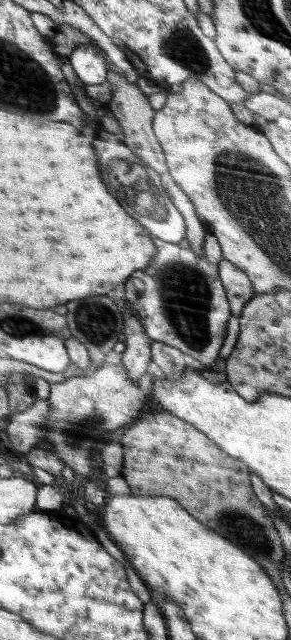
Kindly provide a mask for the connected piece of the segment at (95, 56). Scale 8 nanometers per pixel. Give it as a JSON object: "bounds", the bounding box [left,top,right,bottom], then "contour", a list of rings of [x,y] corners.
{"bounds":[69,45,109,85],"contour":[[[81,45],[70,54],[69,60],[84,84],[94,85],[107,81],[109,60],[101,48]]]}

